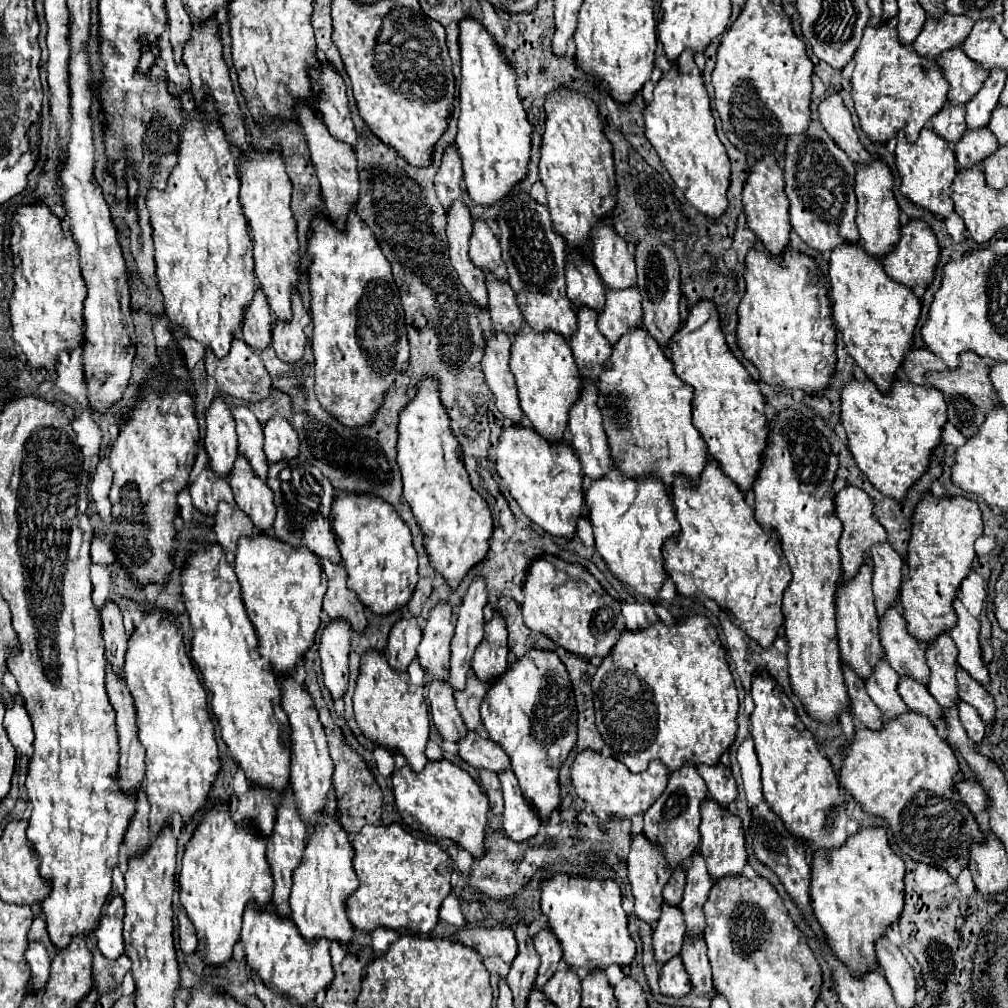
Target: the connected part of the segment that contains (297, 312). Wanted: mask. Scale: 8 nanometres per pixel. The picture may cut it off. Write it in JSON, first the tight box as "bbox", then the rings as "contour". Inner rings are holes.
{"bbox":[272,290,310,362],"contour":[[[292,290],[292,320],[276,320],[272,328],[272,348],[284,362],[296,362],[304,354],[306,334],[304,328],[310,324],[310,316],[304,312],[298,290]]]}

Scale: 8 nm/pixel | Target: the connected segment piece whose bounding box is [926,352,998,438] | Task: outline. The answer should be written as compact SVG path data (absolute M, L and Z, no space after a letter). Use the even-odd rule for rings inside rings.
M962 352L960 364L954 370L946 372L928 372L926 382L934 388L938 388L944 394L944 400L948 404L948 422L952 422L966 438L970 438L978 426L982 424L982 418L998 404L996 390L988 378L988 366L982 362L982 358L974 352Z

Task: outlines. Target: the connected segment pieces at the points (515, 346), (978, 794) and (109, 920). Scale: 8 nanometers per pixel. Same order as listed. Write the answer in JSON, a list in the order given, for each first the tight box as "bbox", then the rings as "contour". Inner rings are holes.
[{"bbox":[510,330,582,440],"contour":[[[534,330],[528,334],[518,332],[510,348],[510,372],[516,378],[520,408],[530,418],[530,424],[544,438],[562,440],[568,426],[568,410],[582,390],[582,376],[566,338],[552,330],[542,334],[536,334]]]},{"bbox":[954,778,988,814],"contour":[[[960,778],[960,780],[956,780],[954,790],[960,794],[960,798],[970,808],[972,814],[978,814],[978,812],[986,810],[986,806],[988,806],[986,792],[982,790],[982,786],[976,780],[964,780],[964,778]]]},{"bbox":[96,894,124,958],"contour":[[[118,894],[108,902],[106,914],[100,918],[96,930],[98,948],[106,958],[118,958],[124,952],[122,918],[124,918],[124,900]]]}]

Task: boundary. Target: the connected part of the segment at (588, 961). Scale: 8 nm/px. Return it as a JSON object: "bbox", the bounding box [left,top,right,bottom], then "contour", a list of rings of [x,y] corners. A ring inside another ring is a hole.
{"bbox":[540,874,636,974],"contour":[[[554,874],[540,884],[540,908],[548,916],[548,926],[564,950],[564,962],[580,974],[594,968],[608,968],[618,962],[628,966],[636,954],[636,944],[628,932],[628,914],[620,902],[616,880],[598,880],[570,874]]]}

